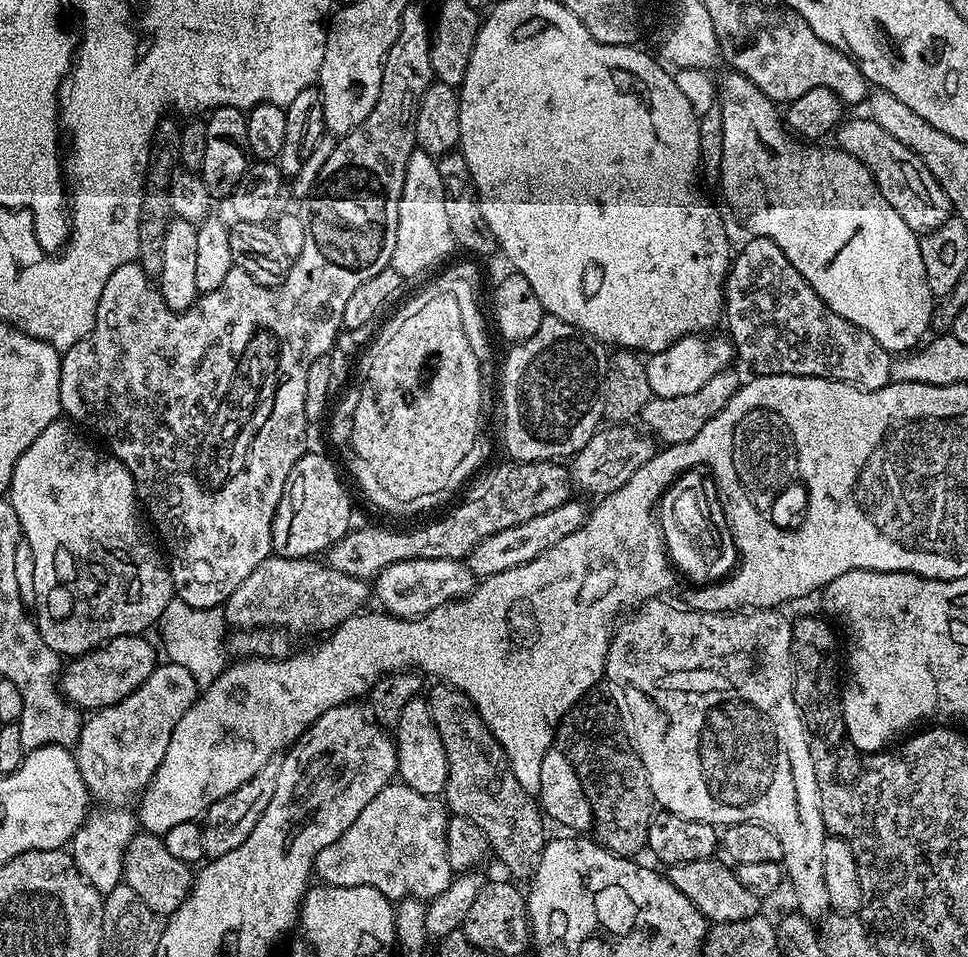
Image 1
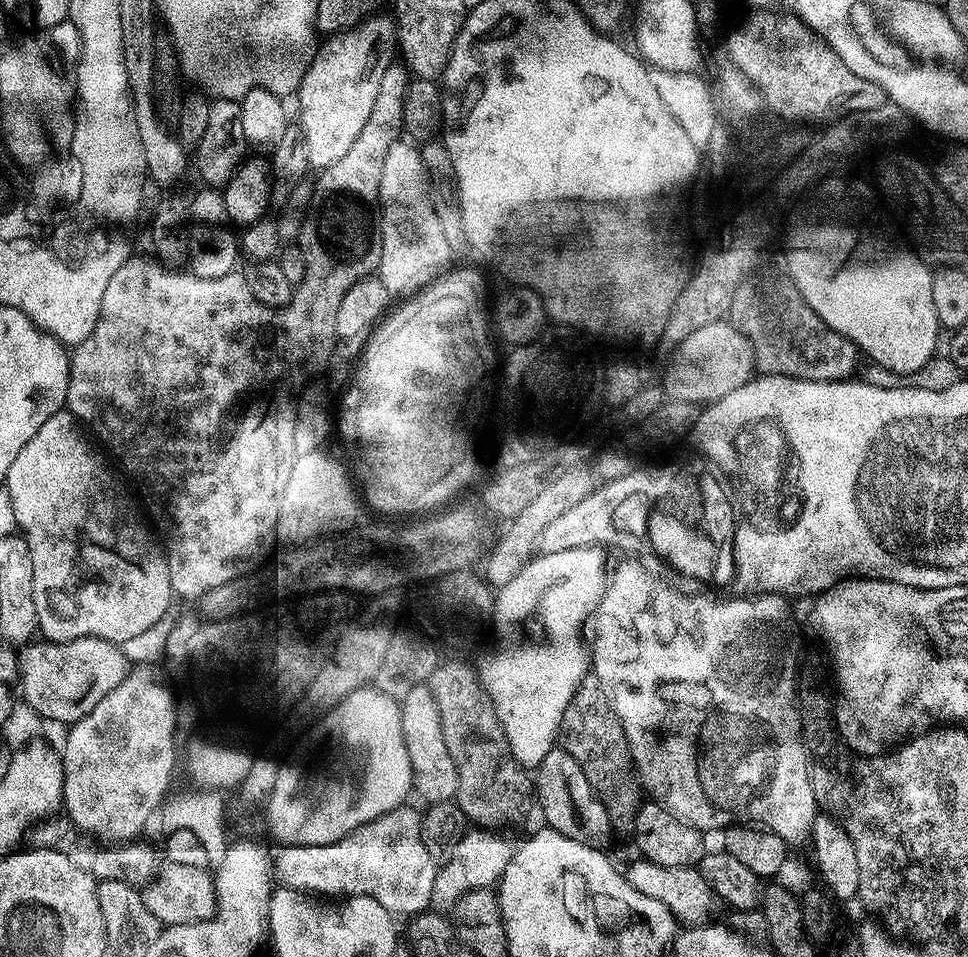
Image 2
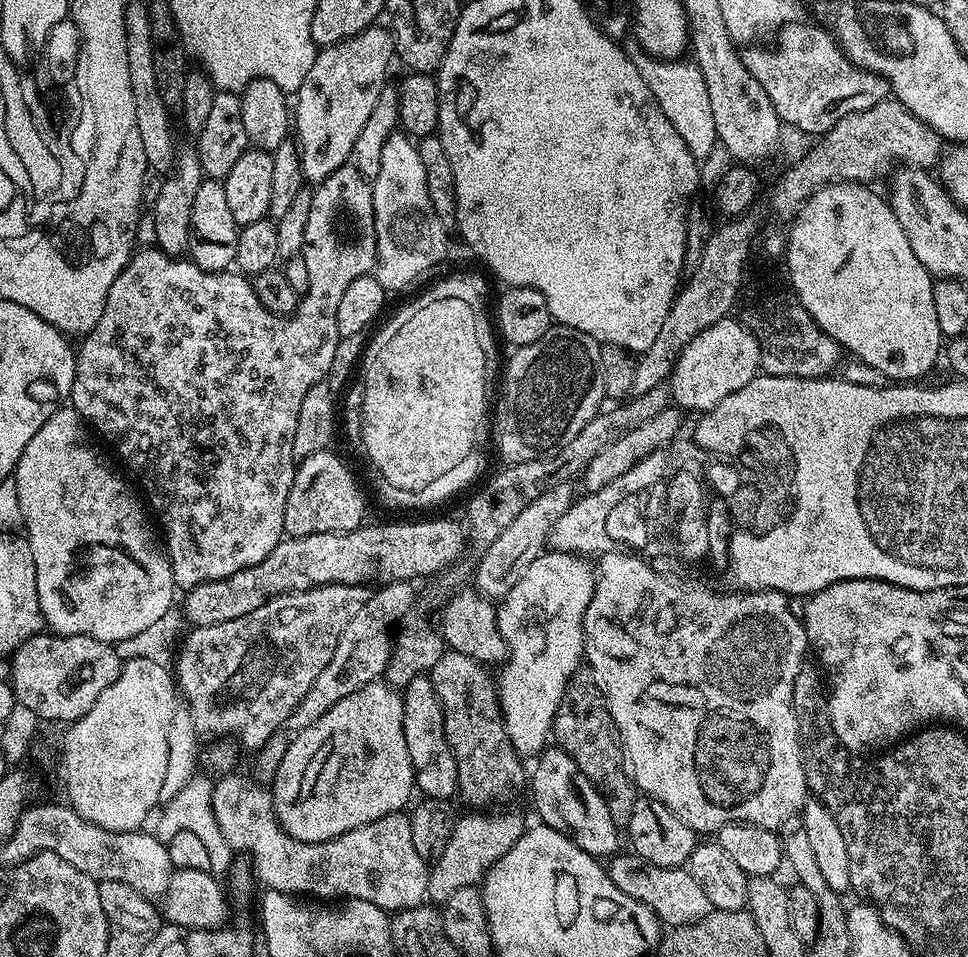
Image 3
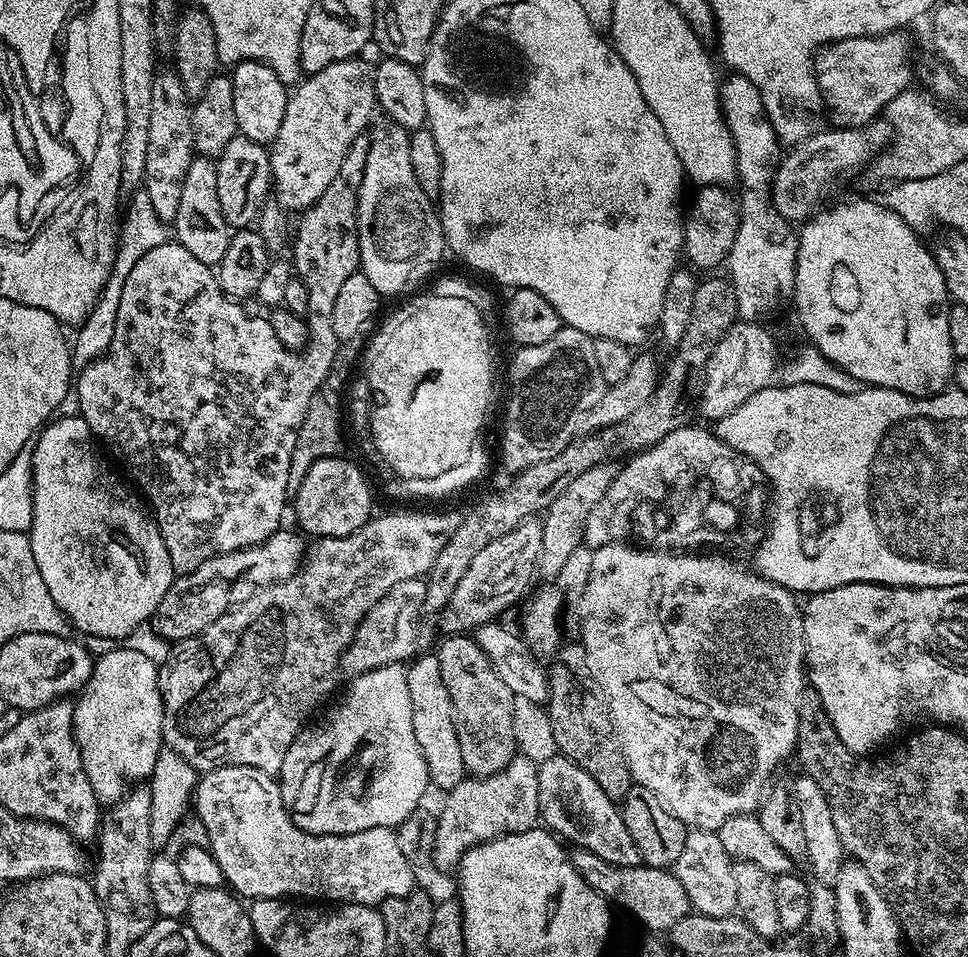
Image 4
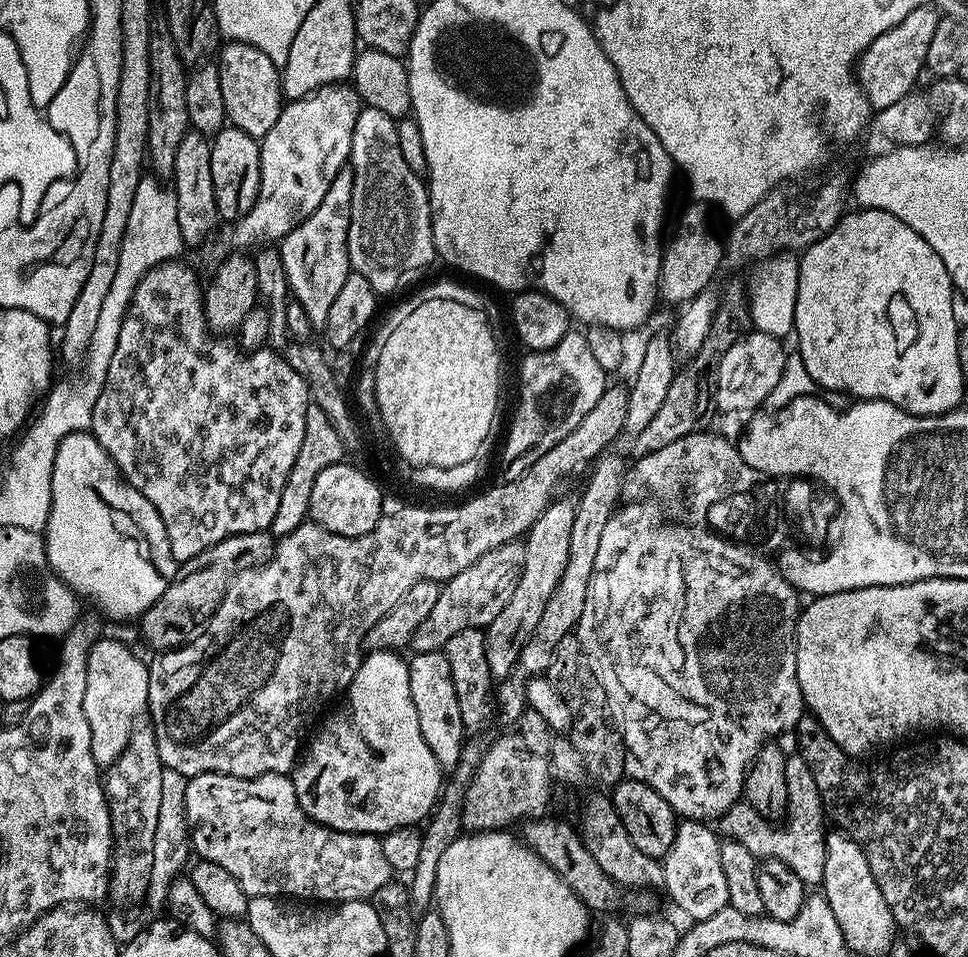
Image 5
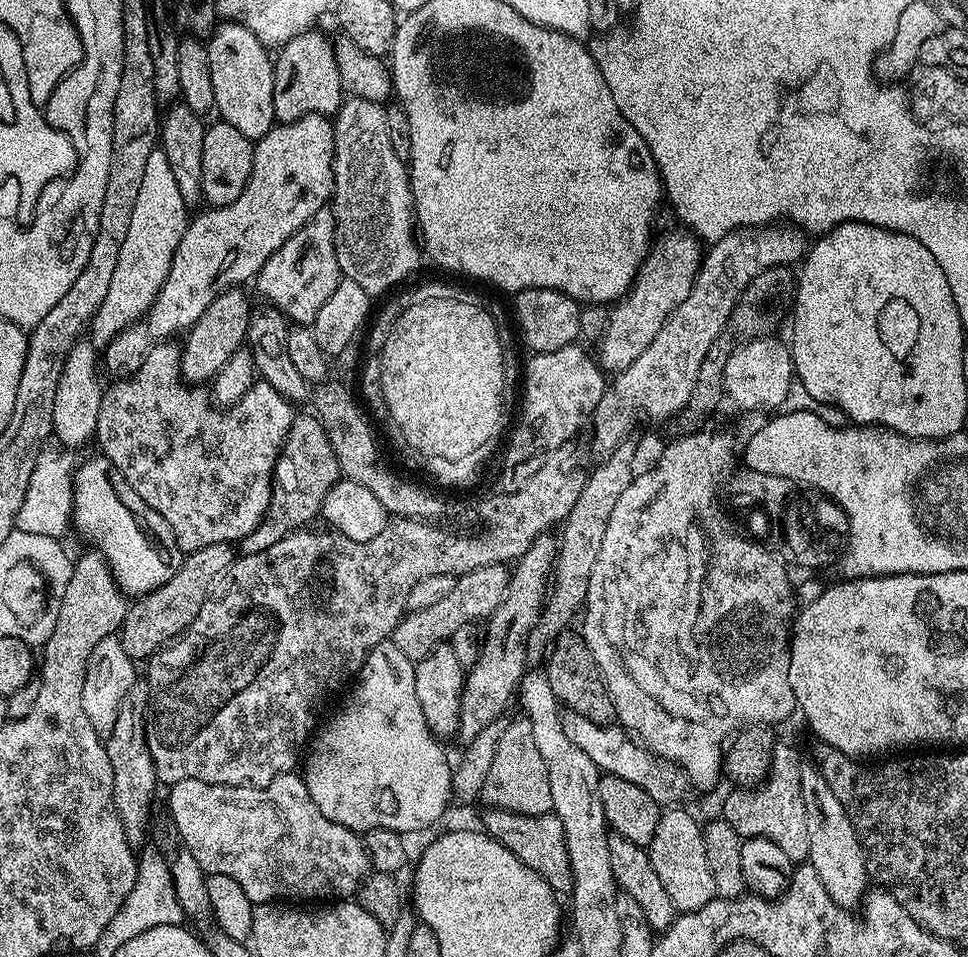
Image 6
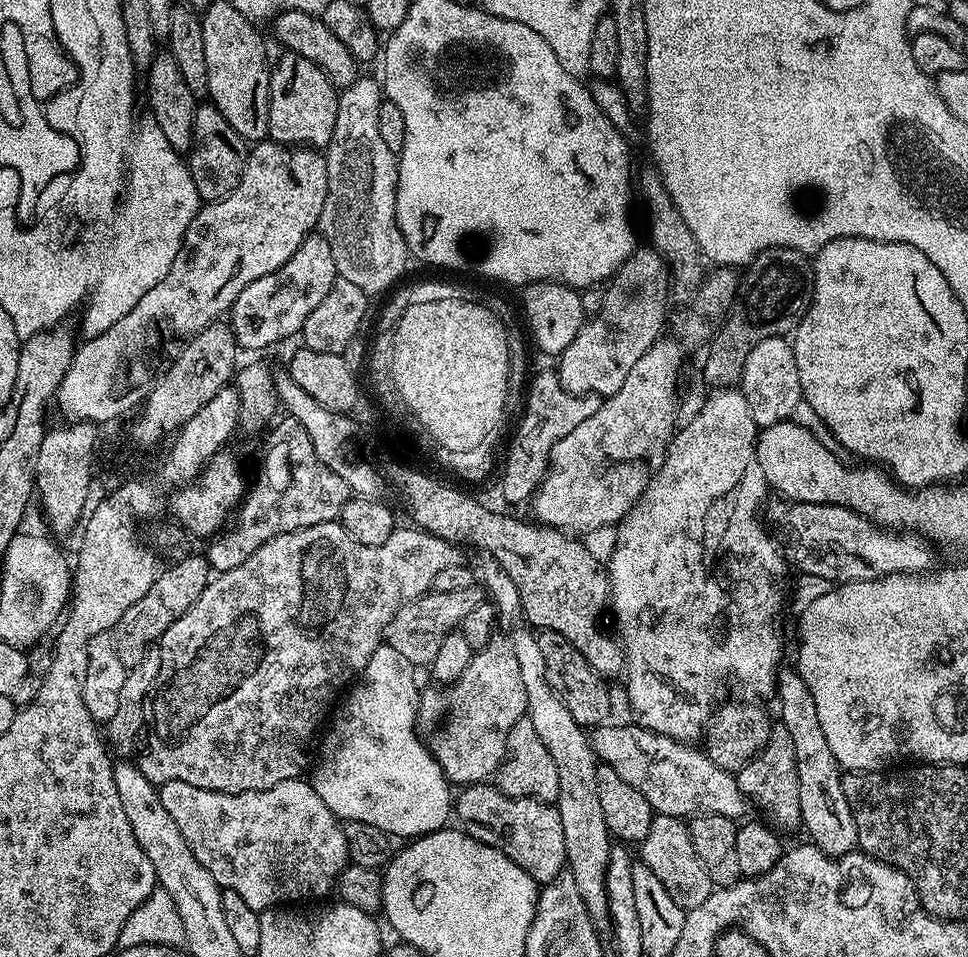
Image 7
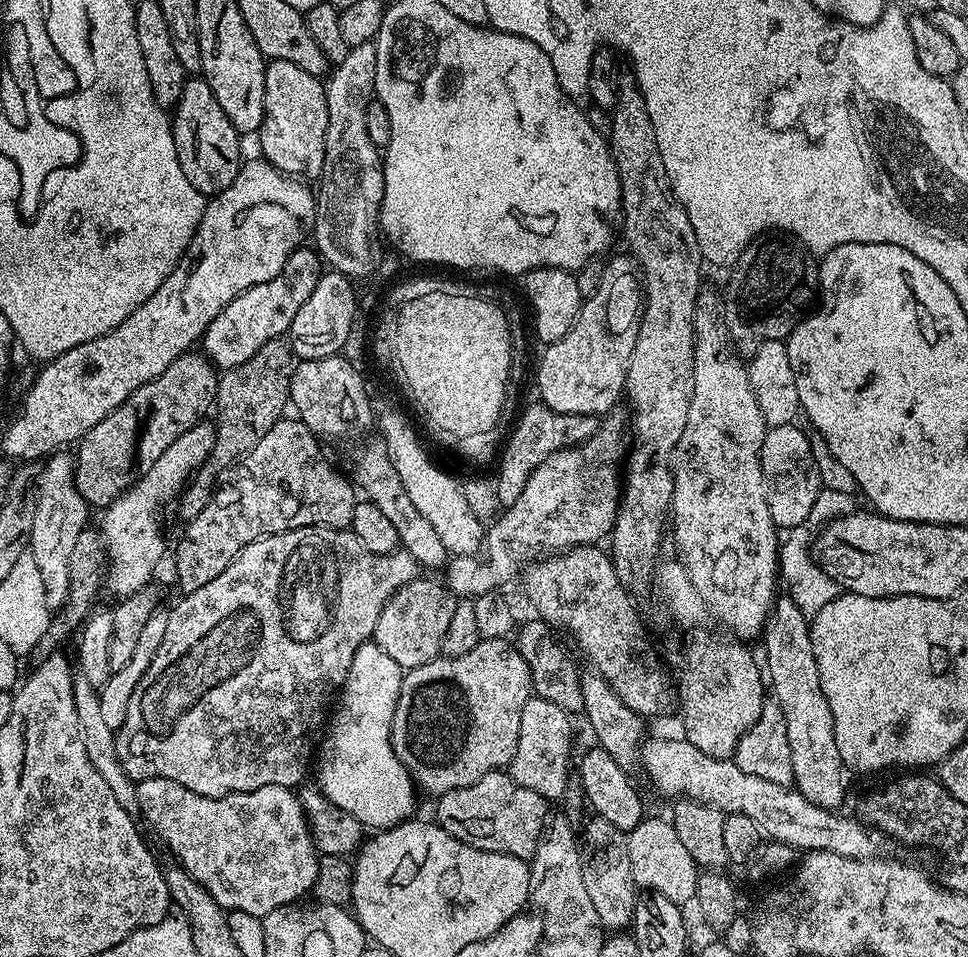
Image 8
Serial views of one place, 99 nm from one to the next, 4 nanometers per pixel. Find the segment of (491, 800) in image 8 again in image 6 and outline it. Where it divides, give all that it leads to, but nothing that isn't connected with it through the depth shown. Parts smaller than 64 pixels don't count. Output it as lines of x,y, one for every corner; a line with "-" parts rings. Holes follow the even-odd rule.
485,807
483,831
487,832
514,858
518,858
530,870
534,870
538,875
551,886
558,894
568,894
572,890
572,867
570,866
570,854
566,846
566,834
562,830
562,822
552,812
547,812
541,816
531,816
521,812
511,812
505,808

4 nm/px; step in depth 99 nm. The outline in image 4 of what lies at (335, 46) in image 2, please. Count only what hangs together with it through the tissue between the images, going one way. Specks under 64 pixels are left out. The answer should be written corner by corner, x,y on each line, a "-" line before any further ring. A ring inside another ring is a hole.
364,58
339,60
295,85
278,138
270,145
274,196
281,208
300,214
326,194
326,186
334,182
346,150
350,150
354,138
365,135
373,119
372,108
374,112
376,107
374,68

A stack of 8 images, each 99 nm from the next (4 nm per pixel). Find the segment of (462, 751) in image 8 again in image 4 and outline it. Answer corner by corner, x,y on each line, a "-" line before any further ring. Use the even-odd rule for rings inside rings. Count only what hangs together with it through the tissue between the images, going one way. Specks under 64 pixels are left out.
612,462
592,466
585,473
578,474
578,478
574,478
574,482
570,482
570,486
566,486
566,490
558,494
558,498
554,498
554,502
542,516
542,546
538,565
541,573
556,576
567,566
568,559
576,552
576,547
581,547
586,518
590,518
594,506
598,506
598,502
606,498
606,490
610,490
617,471
617,465

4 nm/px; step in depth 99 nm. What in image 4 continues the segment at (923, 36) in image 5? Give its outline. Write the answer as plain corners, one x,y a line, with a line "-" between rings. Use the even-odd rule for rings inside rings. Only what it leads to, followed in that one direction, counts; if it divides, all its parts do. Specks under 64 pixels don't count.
907,31
881,36
848,36
826,44
816,53
816,81
823,107
837,128
863,128
875,121
898,94
913,83
912,40

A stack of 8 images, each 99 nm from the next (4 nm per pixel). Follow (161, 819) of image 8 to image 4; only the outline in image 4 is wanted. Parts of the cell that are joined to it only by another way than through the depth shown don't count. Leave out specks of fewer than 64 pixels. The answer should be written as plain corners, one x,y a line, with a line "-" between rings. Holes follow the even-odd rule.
226,766
203,773
194,793
194,816
195,812
208,835
206,847
218,866
222,866
227,887
241,897
252,900
311,898
316,902
379,906
386,898
409,896
417,887
417,869
402,854
393,829
371,828
345,836
310,834
290,818
280,797
277,777
268,776
254,766

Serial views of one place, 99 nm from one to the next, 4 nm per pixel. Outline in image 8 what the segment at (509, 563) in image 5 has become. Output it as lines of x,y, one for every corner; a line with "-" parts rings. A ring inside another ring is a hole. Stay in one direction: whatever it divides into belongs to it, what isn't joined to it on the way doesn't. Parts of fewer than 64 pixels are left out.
424,579
412,580
388,599
382,614
378,614
378,626
374,633
374,642
405,670
437,659
442,634
446,634
446,625
458,603
457,597
439,579

